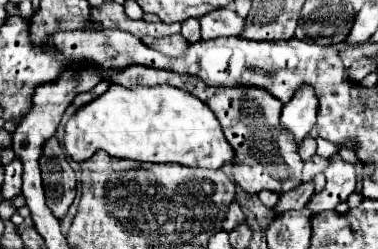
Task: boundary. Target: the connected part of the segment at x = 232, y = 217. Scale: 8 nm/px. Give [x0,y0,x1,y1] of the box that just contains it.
[222,203,244,233]

